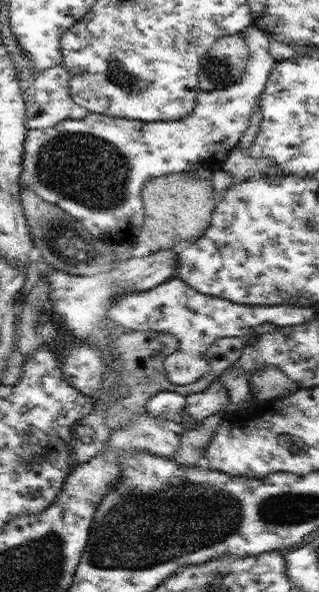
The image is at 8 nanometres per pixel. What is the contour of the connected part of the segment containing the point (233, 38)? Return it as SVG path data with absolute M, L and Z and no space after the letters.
M243 30L218 38L201 58L199 88L205 91L222 90L238 82L246 70L249 54Z

